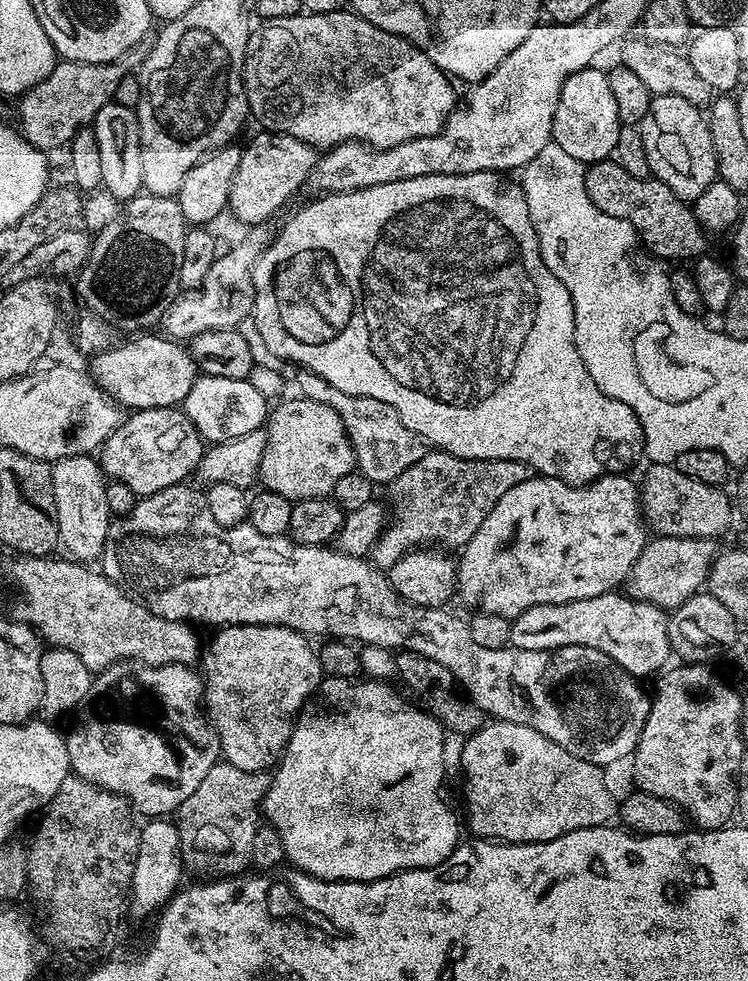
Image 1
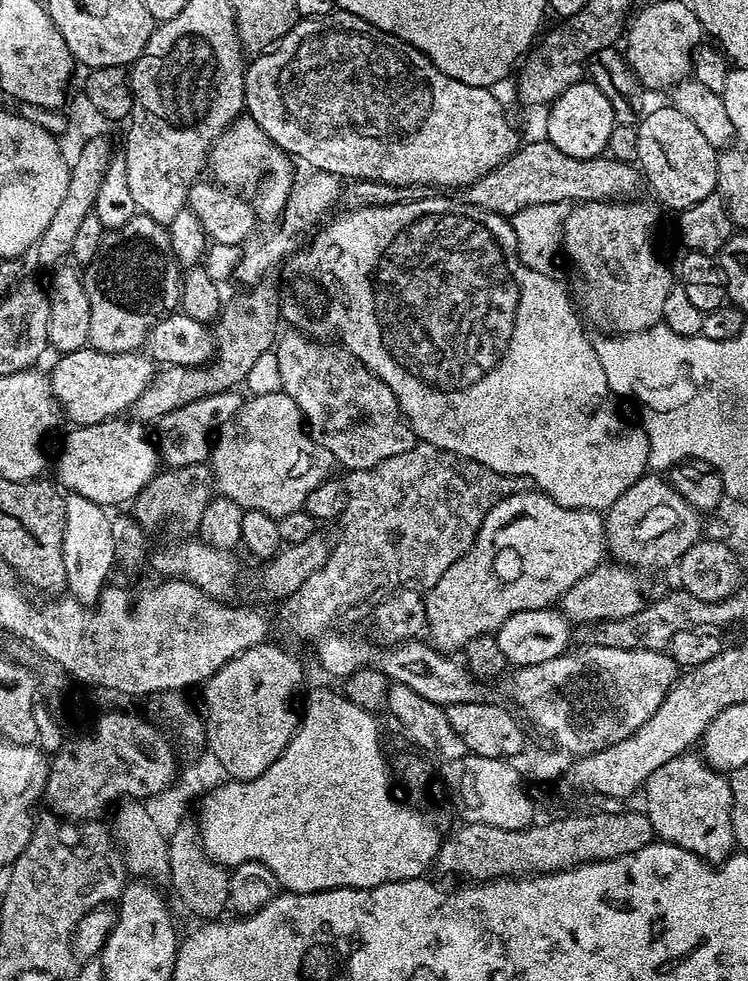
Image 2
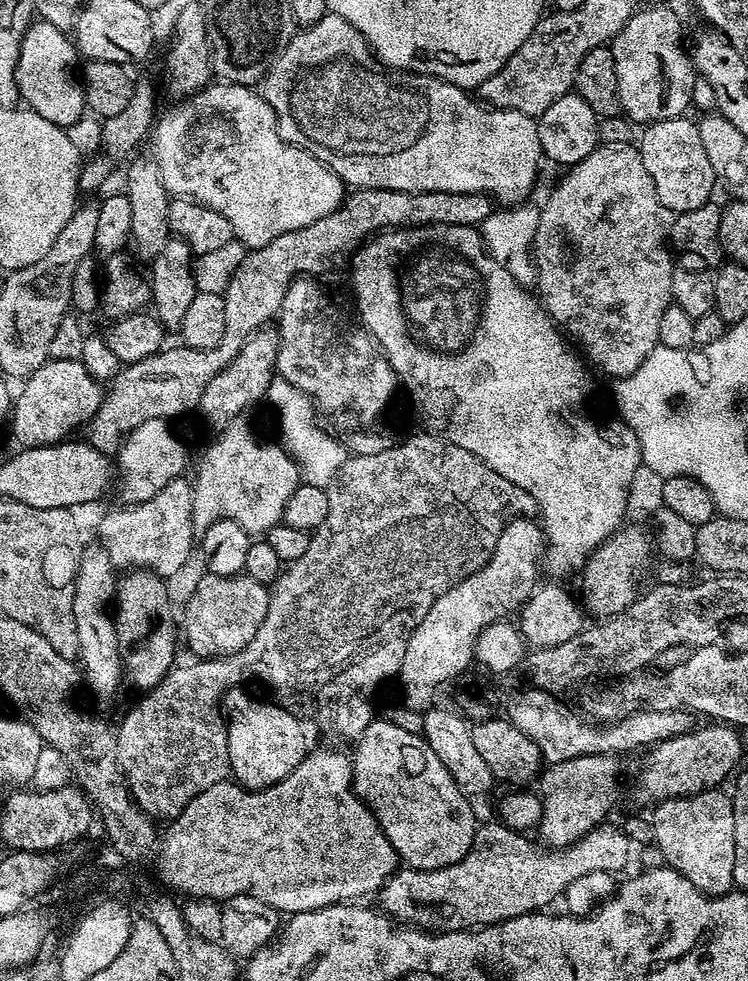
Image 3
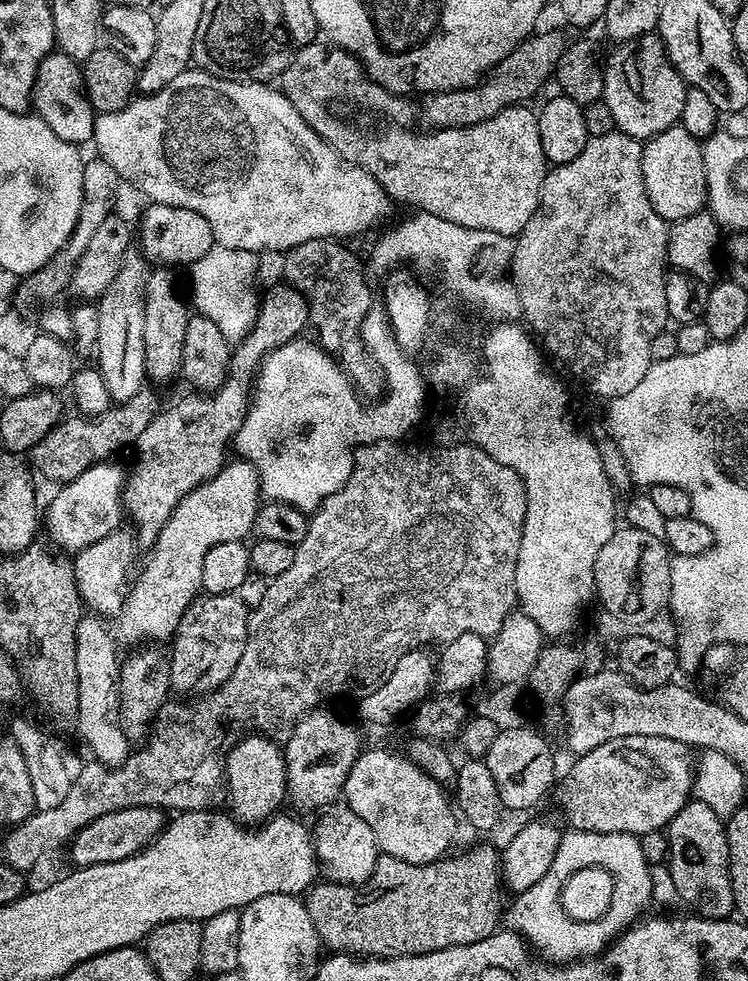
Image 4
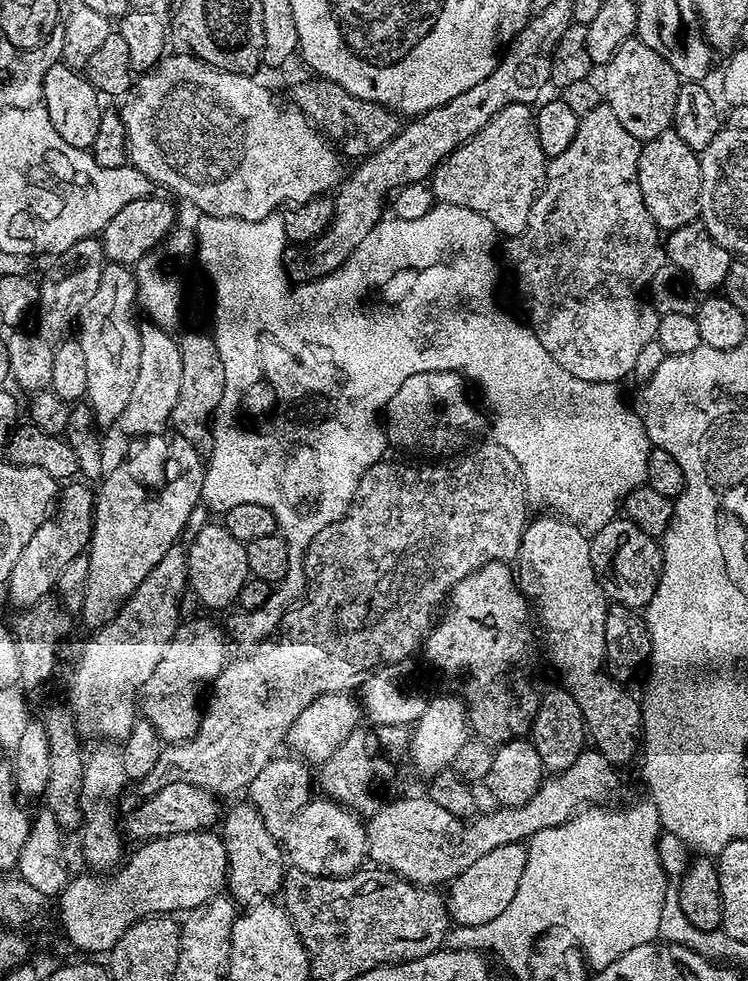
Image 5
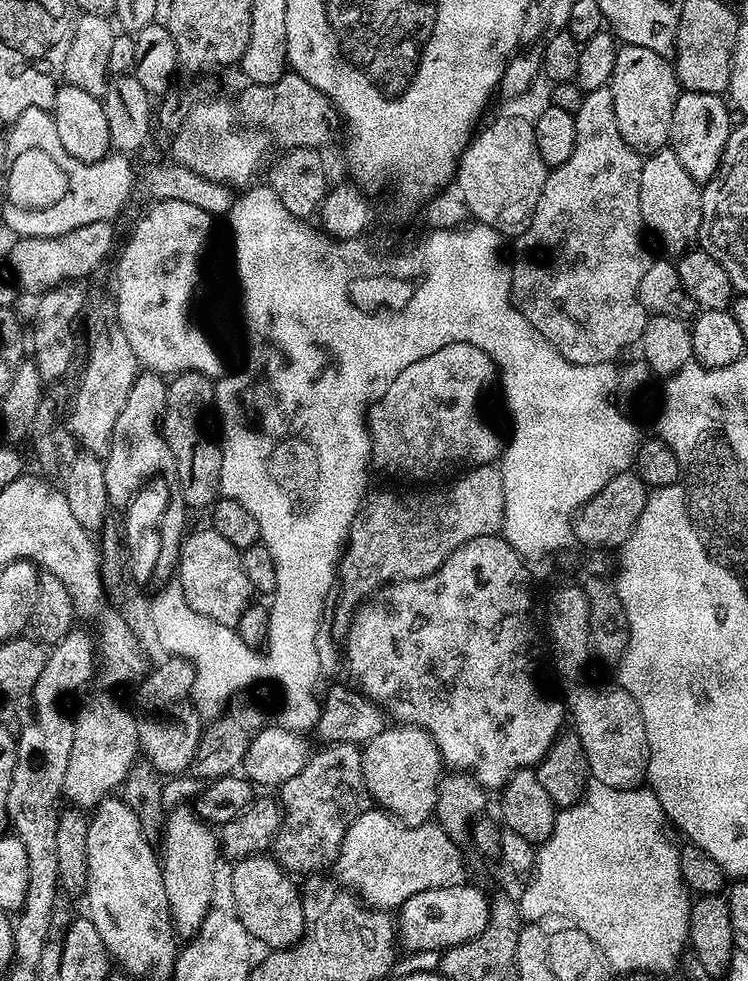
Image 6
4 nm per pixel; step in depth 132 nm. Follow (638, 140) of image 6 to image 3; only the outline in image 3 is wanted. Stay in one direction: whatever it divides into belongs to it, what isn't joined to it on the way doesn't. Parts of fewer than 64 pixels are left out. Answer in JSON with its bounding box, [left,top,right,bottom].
[610,4,698,126]

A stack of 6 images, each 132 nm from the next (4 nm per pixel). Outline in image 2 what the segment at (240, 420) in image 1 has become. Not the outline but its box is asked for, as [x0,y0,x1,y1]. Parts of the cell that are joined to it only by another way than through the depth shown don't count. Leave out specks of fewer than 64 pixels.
[158,390,242,468]

